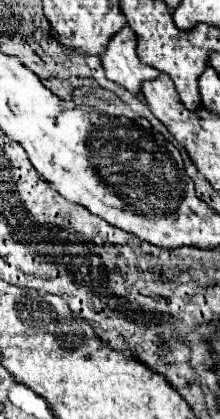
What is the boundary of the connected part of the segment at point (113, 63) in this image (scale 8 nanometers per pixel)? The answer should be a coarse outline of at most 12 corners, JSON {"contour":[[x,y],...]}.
{"contour":[[128,26],[102,54],[106,78],[134,94],[158,76]]}

